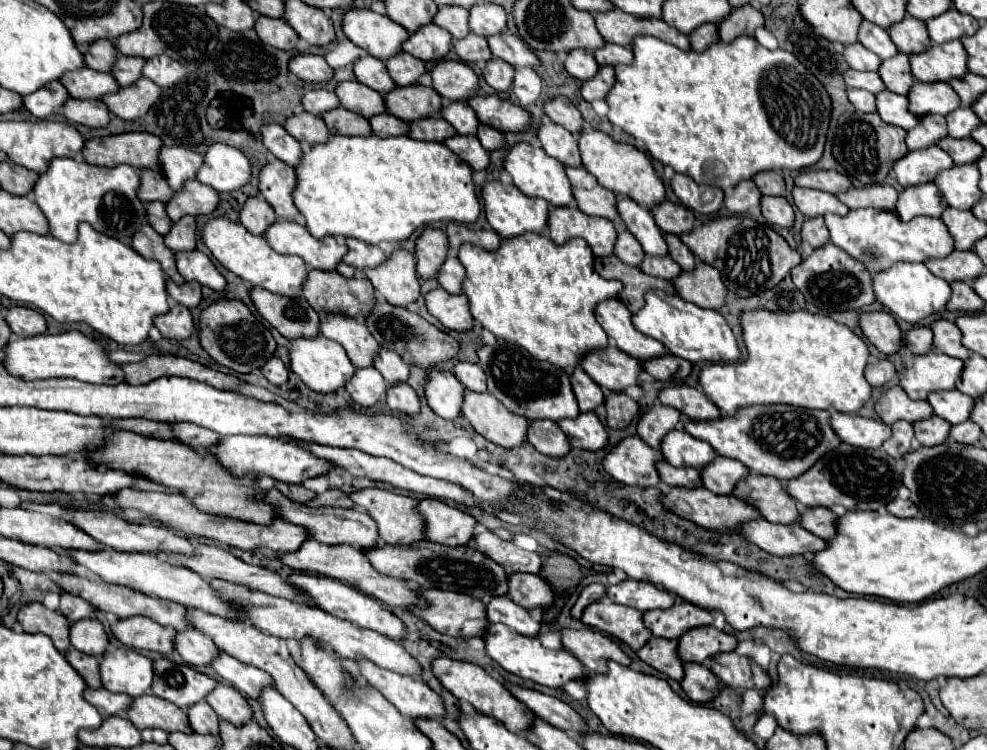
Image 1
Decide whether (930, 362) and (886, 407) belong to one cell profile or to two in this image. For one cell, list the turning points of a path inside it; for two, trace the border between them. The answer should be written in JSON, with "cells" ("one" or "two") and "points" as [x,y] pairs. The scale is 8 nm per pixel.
{"cells":"two","points":[[896,382],[903,388],[903,391],[907,393],[907,395],[911,399],[927,400]]}

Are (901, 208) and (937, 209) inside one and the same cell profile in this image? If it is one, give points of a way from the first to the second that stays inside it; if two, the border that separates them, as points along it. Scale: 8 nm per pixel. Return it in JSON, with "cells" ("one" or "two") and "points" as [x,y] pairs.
{"cells":"one","points":[[919,211]]}

